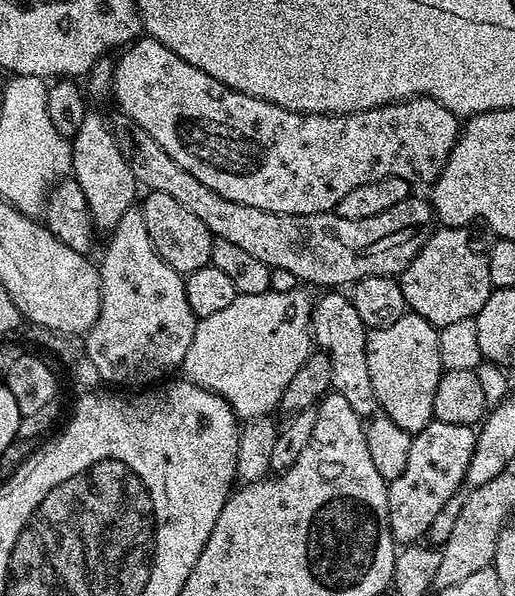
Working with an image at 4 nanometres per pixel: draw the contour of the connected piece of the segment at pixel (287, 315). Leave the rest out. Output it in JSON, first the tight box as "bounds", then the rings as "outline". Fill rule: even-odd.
{"bounds":[181,288,313,420],"outline":[[[300,288],[293,292],[273,292],[269,289],[257,296],[236,294],[233,304],[228,304],[222,312],[198,319],[193,344],[189,344],[189,352],[185,352],[181,367],[182,373],[187,373],[184,374],[186,381],[220,394],[240,420],[270,415],[278,407],[285,388],[289,388],[289,380],[297,376],[297,368],[301,368],[301,364],[305,364],[313,352],[313,298],[306,292],[306,289]]]}

